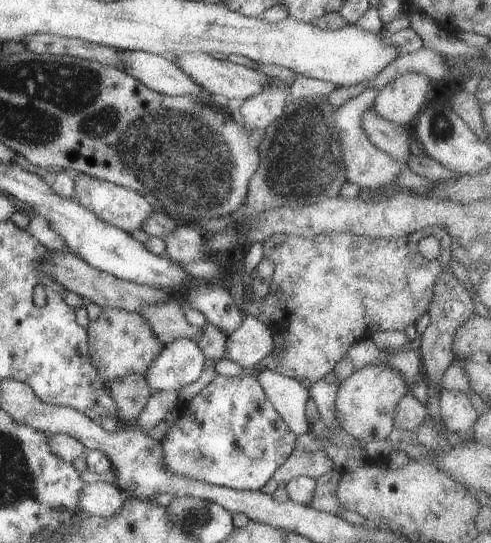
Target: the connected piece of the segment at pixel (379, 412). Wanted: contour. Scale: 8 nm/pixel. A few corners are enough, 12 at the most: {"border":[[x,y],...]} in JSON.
{"border":[[388,365],[338,382],[336,419],[364,443],[387,439],[410,389]]}

